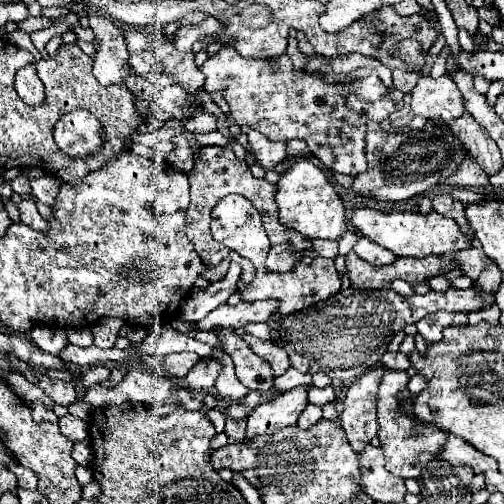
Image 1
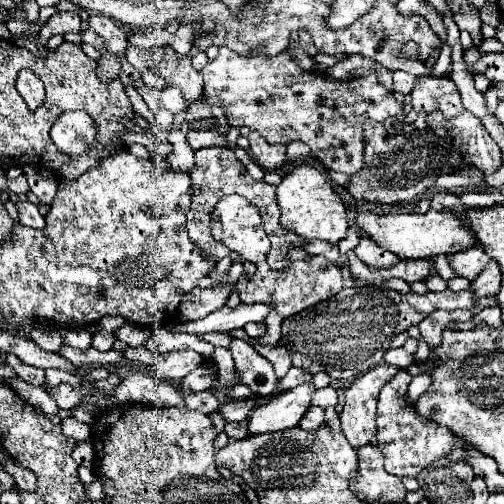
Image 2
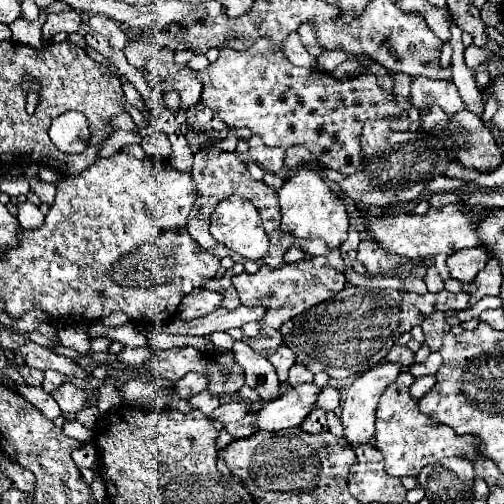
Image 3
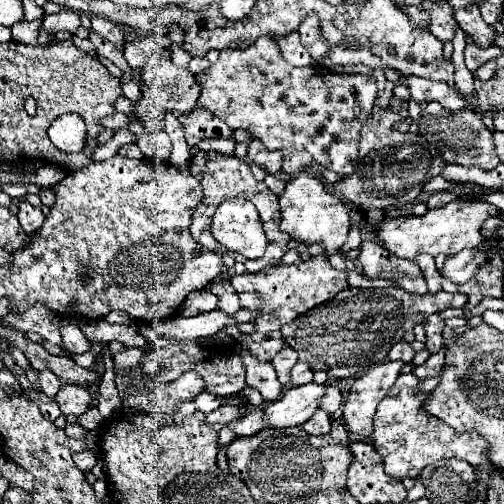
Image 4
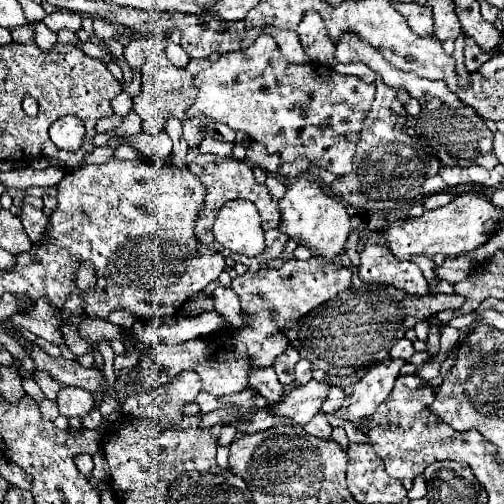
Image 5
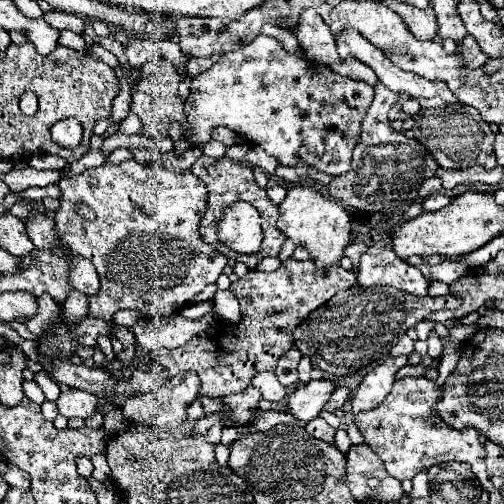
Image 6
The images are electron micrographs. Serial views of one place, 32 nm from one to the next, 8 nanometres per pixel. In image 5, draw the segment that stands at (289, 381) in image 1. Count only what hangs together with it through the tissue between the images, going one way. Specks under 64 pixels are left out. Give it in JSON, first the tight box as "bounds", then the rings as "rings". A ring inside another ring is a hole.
{"bounds":[296,358,312,384],"rings":[[[302,358],[296,364],[296,382],[298,384],[306,384],[308,380],[312,380],[312,368],[310,368],[310,362],[306,358]]]}

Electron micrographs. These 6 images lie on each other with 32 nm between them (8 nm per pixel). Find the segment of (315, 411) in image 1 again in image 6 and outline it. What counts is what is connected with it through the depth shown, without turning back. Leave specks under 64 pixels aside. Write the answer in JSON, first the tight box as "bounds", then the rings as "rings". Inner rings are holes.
{"bounds":[306,418,336,444],"rings":[[[314,418],[314,420],[310,420],[310,422],[306,424],[306,430],[308,430],[314,438],[318,438],[318,440],[324,440],[324,442],[334,444],[336,428],[332,428],[330,424],[326,424],[326,420],[322,420],[322,418]]]}

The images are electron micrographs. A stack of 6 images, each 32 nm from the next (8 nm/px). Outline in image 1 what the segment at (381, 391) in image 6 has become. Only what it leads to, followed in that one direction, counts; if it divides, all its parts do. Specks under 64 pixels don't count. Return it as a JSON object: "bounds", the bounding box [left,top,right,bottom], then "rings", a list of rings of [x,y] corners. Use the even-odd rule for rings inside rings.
{"bounds":[340,368,390,452],"rings":[[[376,368],[360,376],[346,392],[344,398],[344,412],[340,416],[340,426],[346,432],[348,442],[352,444],[354,452],[360,452],[378,432],[376,420],[376,398],[378,386],[382,376],[390,368]]]}

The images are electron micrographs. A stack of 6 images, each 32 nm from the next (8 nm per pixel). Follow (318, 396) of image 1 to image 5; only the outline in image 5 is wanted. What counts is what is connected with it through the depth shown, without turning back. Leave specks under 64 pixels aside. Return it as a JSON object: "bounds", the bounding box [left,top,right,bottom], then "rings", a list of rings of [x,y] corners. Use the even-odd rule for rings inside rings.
{"bounds":[322,386,346,414],"rings":[[[334,386],[334,388],[332,388],[332,392],[330,392],[328,396],[330,396],[330,398],[328,398],[328,402],[324,402],[324,404],[322,404],[322,412],[326,412],[326,414],[334,414],[336,410],[340,410],[340,408],[342,408],[346,394],[344,394],[344,390],[342,390],[342,388]]]}

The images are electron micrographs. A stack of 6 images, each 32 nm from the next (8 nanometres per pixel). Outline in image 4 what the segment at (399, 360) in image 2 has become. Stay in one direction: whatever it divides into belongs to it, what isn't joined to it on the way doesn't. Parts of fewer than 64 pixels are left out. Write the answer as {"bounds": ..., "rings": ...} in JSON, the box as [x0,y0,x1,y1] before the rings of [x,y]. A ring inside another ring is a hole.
{"bounds":[388,342,414,362],"rings":[[[396,342],[396,344],[392,346],[388,358],[390,358],[390,360],[398,360],[398,358],[400,358],[402,362],[412,362],[414,350],[412,350],[412,346],[410,346],[408,342]]]}

